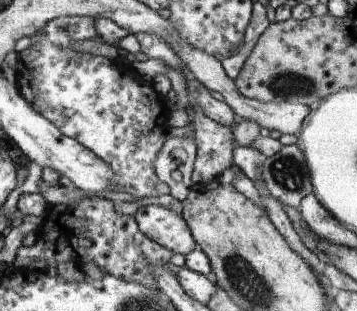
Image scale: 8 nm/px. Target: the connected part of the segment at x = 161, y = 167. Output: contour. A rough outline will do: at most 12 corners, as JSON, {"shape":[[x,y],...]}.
{"shape":[[170,138],[153,162],[156,176],[183,201],[192,188],[194,138]]}

